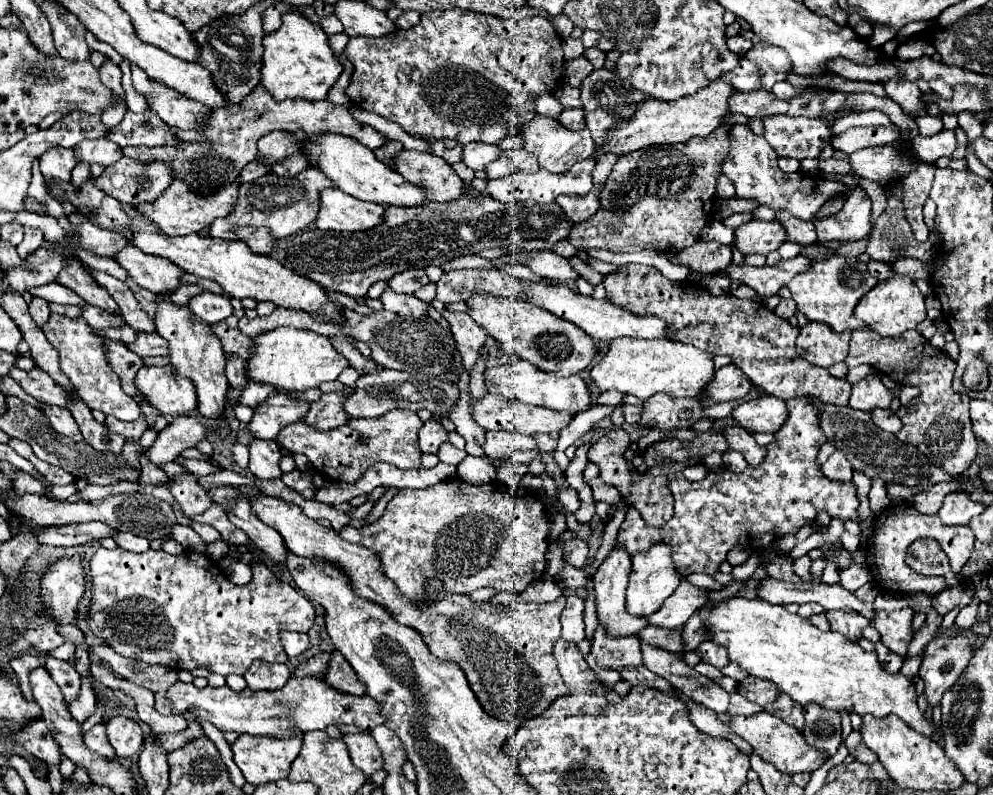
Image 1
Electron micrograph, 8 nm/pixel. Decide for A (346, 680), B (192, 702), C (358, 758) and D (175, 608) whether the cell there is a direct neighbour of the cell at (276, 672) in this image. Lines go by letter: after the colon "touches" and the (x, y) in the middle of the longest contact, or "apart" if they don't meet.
A: apart
B: touches (268, 689)
C: apart
D: touches (264, 660)

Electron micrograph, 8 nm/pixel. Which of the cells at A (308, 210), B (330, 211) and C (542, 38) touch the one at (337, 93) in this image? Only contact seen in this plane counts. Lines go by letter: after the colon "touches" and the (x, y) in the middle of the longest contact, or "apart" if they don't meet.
A: apart
B: apart
C: touches (351, 77)

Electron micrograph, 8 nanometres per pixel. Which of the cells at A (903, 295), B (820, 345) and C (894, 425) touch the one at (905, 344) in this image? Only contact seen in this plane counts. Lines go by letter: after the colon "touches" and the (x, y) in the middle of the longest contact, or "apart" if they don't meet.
A: touches (890, 336)
B: touches (848, 346)
C: touches (901, 423)

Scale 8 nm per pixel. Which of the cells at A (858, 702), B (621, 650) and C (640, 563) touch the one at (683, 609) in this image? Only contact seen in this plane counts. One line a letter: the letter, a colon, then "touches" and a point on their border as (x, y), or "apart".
A: touches (700, 605)
B: apart
C: touches (665, 600)

